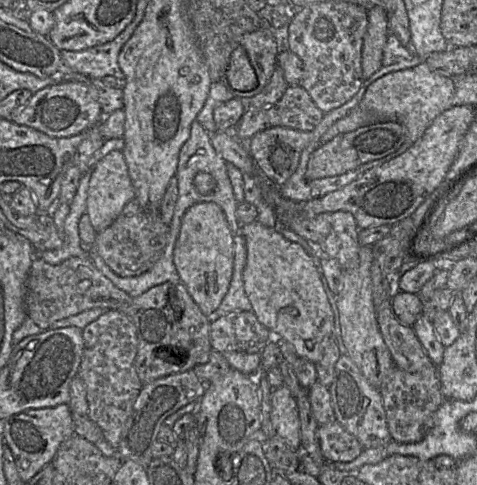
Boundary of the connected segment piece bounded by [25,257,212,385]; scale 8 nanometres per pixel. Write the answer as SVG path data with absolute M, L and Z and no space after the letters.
M71 257L51 265L34 258L26 281L25 305L28 317L43 331L61 319L92 308L117 310L128 316L136 327L138 350L135 367L142 384L193 369L208 359L210 319L205 316L183 283L165 282L140 296L131 297L117 288L90 259Z

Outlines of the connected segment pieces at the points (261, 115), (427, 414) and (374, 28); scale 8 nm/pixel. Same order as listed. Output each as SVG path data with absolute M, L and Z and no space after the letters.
M287 86L275 104L262 109L246 109L236 125L237 138L248 141L256 133L277 126L312 132L323 115L303 87Z
M433 365L416 373L396 367L379 387L392 440L402 444L423 440L433 425L433 414L444 401L438 366Z
M374 6L367 10L368 24L363 37L361 66L364 80L368 79L382 65L383 50L387 41L387 13L383 7Z

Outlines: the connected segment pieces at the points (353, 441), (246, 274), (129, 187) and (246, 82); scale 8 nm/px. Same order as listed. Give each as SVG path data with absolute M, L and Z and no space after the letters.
M337 421L319 424L317 437L328 462L351 462L364 450L360 442Z
M255 220L240 226L247 248L247 260L243 270L243 282L254 314L275 339L283 339L293 345L297 354L312 363L323 357L322 342L333 332L334 313L323 288L316 257L307 253L301 245L286 239L276 228L269 228Z
M111 151L98 160L89 179L86 199L86 214L96 233L109 227L122 212L124 206L134 198L135 190L122 151Z
M242 45L231 53L224 78L233 89L248 92L257 86L257 77Z

